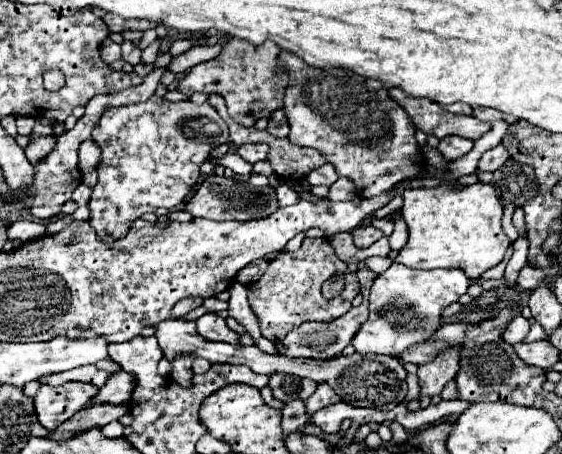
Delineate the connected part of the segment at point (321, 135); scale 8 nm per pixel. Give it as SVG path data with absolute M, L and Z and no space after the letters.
M281 52L277 62L289 76L283 96L283 112L291 128L289 140L323 152L339 176L355 182L363 198L383 194L399 180L421 172L417 168L421 154L417 150L415 126L405 110L389 98L385 84L341 68L311 68L289 52Z

